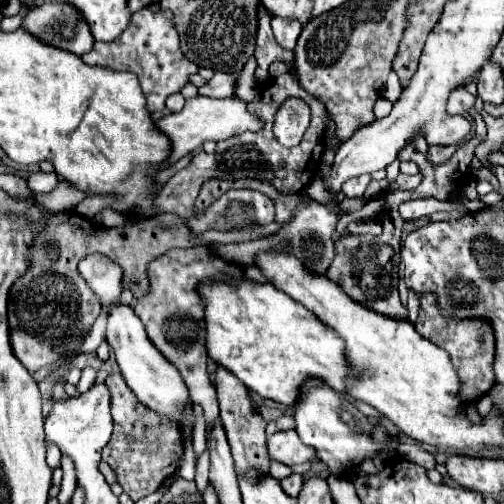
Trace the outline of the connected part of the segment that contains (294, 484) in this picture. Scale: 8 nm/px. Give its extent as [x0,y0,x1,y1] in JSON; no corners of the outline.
[280,473,304,497]

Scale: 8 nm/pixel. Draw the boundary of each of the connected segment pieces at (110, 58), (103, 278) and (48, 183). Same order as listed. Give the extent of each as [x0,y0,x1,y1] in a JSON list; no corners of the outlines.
[[82,7,198,113],[80,255,122,303],[28,173,58,195]]

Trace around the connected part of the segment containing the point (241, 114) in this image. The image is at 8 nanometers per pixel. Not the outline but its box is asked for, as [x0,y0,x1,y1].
[156,95,264,163]

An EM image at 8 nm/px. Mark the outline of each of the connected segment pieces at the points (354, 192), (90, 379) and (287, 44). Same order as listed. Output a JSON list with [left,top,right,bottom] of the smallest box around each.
[[342,175,370,197],[76,367,96,395],[272,17,302,49]]

